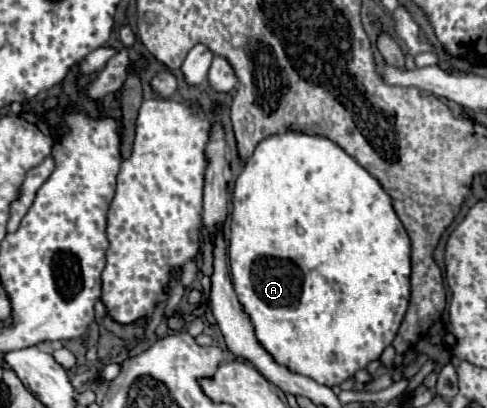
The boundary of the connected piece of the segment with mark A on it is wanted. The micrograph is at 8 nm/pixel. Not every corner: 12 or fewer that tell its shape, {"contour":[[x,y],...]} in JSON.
{"contour":[[325,136],[259,142],[231,282],[259,344],[339,386],[393,342],[411,244]]}

